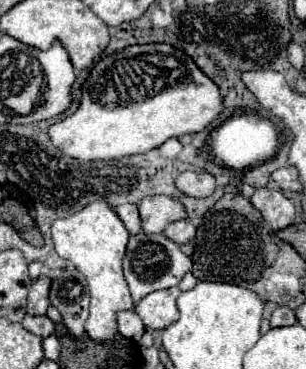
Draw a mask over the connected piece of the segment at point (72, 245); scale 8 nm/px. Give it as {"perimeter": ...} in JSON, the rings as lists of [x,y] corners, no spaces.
{"perimeter":[[[94,201],[86,205],[82,211],[74,213],[66,219],[56,219],[52,223],[52,241],[56,253],[62,259],[68,259],[76,265],[76,269],[86,277],[90,289],[90,317],[86,319],[86,333],[94,341],[112,339],[116,329],[116,313],[120,309],[132,309],[134,301],[128,291],[128,283],[122,275],[122,259],[126,251],[130,233],[126,231],[122,219],[114,213],[114,209],[106,201]]]}

